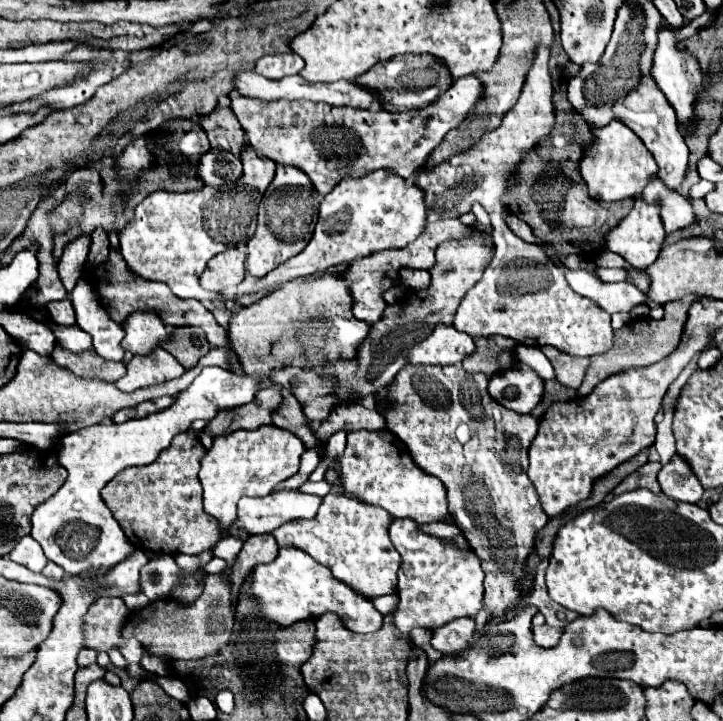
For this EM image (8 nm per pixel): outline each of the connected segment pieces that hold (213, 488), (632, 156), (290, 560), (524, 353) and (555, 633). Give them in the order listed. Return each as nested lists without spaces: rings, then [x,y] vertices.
[[[272,424],[256,430],[236,430],[214,438],[212,448],[202,458],[198,478],[204,488],[204,510],[218,520],[220,538],[230,536],[230,528],[238,514],[238,500],[242,496],[268,496],[278,482],[298,472],[304,450],[300,438]]]
[[[620,120],[610,122],[604,128],[598,128],[592,132],[596,134],[596,144],[592,144],[590,150],[584,152],[584,160],[580,164],[582,178],[588,184],[588,192],[596,200],[604,202],[618,202],[624,198],[634,198],[638,196],[644,186],[648,184],[650,176],[658,172],[654,156],[650,150],[644,146],[644,142]]]
[[[282,548],[270,564],[260,564],[250,574],[250,592],[268,620],[288,628],[302,620],[316,620],[326,612],[334,612],[342,618],[344,626],[352,632],[376,632],[382,628],[382,614],[374,608],[370,600],[356,596],[352,588],[340,584],[324,566],[316,564],[306,552],[298,548]]]
[[[517,345],[515,355],[518,361],[532,368],[543,380],[555,379],[555,372],[550,361],[540,351],[540,347]]]
[[[548,624],[532,628],[532,632],[534,632],[534,642],[540,648],[552,648],[552,646],[556,646],[558,640],[560,640],[560,636],[562,636],[560,628],[550,628]]]

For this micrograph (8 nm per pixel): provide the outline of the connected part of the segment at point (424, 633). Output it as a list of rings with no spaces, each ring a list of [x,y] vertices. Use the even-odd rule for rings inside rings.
[[[424,628],[414,629],[410,633],[411,642],[424,650],[426,654],[428,654],[428,662],[432,664],[436,658],[442,658],[442,654],[438,652],[438,650],[434,650],[434,648],[430,644],[430,639],[432,637],[432,631]]]

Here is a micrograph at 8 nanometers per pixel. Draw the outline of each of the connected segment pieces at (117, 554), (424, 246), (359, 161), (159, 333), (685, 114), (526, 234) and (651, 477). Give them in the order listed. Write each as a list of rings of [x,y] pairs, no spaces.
[[[204,368],[202,374],[176,396],[176,402],[158,414],[146,418],[134,418],[124,424],[96,424],[80,428],[60,438],[58,460],[68,470],[68,478],[62,488],[36,508],[32,514],[32,536],[44,548],[48,560],[56,562],[70,576],[78,576],[88,570],[108,570],[120,560],[126,560],[134,548],[122,532],[120,524],[102,502],[100,490],[124,468],[146,466],[166,450],[172,438],[186,432],[196,418],[212,420],[222,408],[236,408],[254,400],[260,390],[260,378],[238,378],[224,368]]]
[[[442,220],[442,222],[434,222],[434,224],[426,224],[424,232],[412,242],[406,244],[404,248],[388,248],[388,250],[380,250],[374,252],[372,256],[354,260],[350,264],[350,268],[346,270],[346,278],[350,280],[350,288],[352,288],[352,296],[356,300],[356,318],[366,320],[368,324],[374,324],[378,320],[382,320],[382,314],[388,306],[388,302],[384,300],[384,292],[388,292],[390,288],[400,284],[400,270],[402,268],[422,268],[422,270],[430,270],[436,264],[436,248],[446,242],[446,240],[462,240],[462,238],[476,238],[480,240],[486,248],[494,248],[492,236],[486,232],[478,232],[472,230],[470,226],[462,224],[460,220]]]
[[[474,76],[454,80],[452,88],[436,102],[414,112],[358,110],[350,106],[286,102],[266,104],[264,100],[244,98],[230,92],[232,110],[244,126],[246,138],[258,156],[270,158],[280,166],[300,168],[324,196],[344,178],[362,178],[374,170],[386,170],[412,180],[440,140],[456,128],[482,96],[482,84]]]
[[[136,310],[128,314],[122,324],[126,336],[122,340],[124,352],[132,356],[148,356],[162,342],[172,338],[172,328],[162,322],[160,314],[154,310]]]
[[[668,26],[666,32],[660,32],[660,48],[656,48],[656,64],[652,68],[652,76],[660,84],[660,90],[664,90],[668,100],[672,100],[672,106],[676,108],[676,114],[678,114],[678,122],[690,126],[692,102],[696,98],[696,92],[702,88],[702,76],[700,76],[700,68],[698,68],[696,60],[690,54],[676,50],[676,42],[672,40],[672,36],[674,36],[672,30],[674,28]]]
[[[510,214],[506,221],[510,230],[512,230],[518,238],[522,238],[522,240],[526,240],[526,242],[538,242],[538,240],[534,238],[530,226],[528,226],[524,220],[520,220],[520,218],[516,218],[516,216]]]
[[[646,462],[646,464],[640,466],[634,474],[626,476],[626,478],[612,490],[612,494],[618,496],[618,494],[622,494],[622,492],[626,492],[626,490],[632,490],[632,488],[648,488],[648,490],[652,490],[652,492],[660,492],[660,484],[658,484],[658,480],[656,480],[660,468],[662,468],[660,462]]]

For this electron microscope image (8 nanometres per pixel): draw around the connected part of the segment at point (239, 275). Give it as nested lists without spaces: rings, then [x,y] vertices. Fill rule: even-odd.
[[[228,248],[208,260],[204,276],[200,276],[200,286],[214,292],[224,292],[236,288],[246,276],[246,254],[238,248]]]

